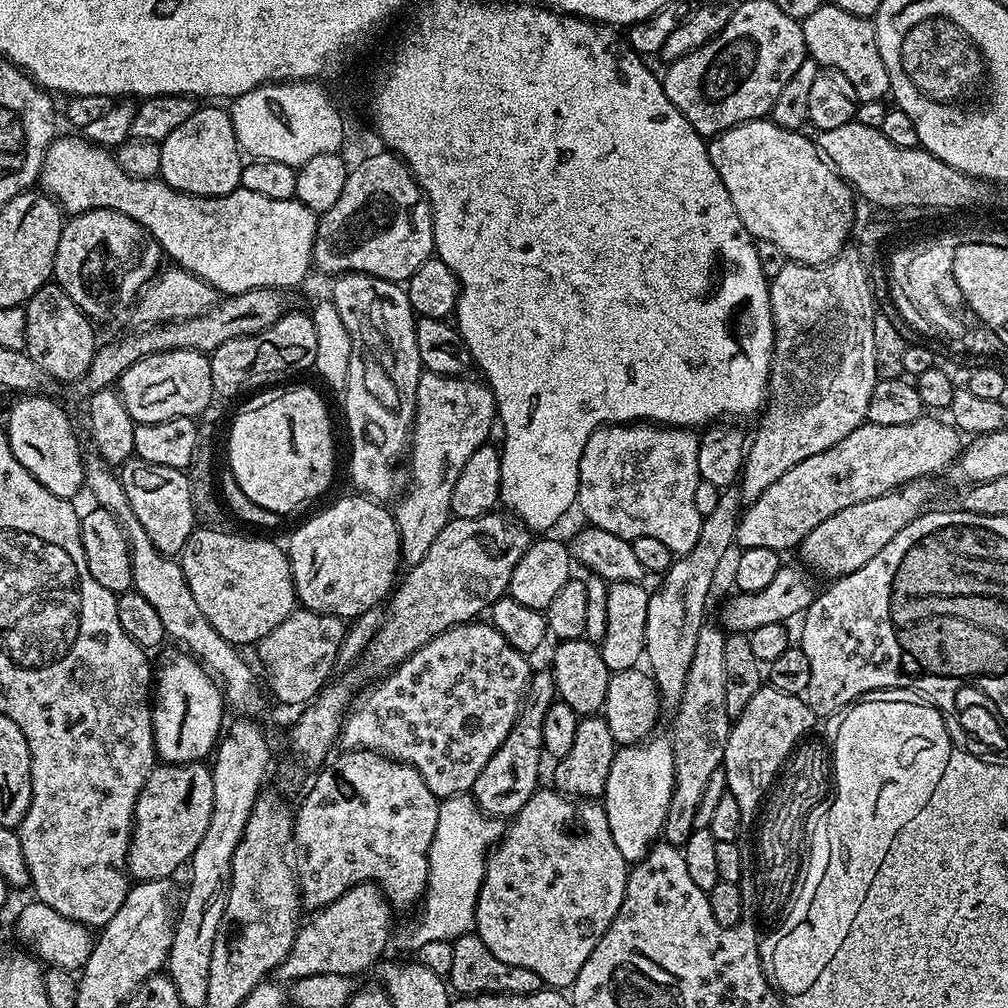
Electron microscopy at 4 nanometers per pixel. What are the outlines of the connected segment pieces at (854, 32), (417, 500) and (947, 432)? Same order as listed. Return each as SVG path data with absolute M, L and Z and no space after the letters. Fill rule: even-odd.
M825 2L810 14L810 18L802 21L800 29L807 55L820 68L833 68L846 74L859 103L884 100L889 95L890 74L886 62L882 62L882 54L878 54L876 25L869 17L846 14L846 10L838 10L838 6Z
M425 371L418 378L410 443L412 461L406 464L407 471L412 471L412 481L407 481L406 491L394 507L396 529L400 532L400 555L409 565L426 558L426 550L430 550L434 538L438 538L438 530L448 524L452 516L450 498L454 494L454 482L458 482L458 474L462 474L462 466L466 466L470 454L489 443L492 424L494 428L498 420L496 399L487 383L468 379Z
M919 416L906 426L859 424L830 450L798 462L743 509L736 525L736 544L741 549L765 548L781 554L787 548L799 549L806 534L838 510L893 492L911 480L947 473L962 451L962 436L951 423L943 424L932 416Z

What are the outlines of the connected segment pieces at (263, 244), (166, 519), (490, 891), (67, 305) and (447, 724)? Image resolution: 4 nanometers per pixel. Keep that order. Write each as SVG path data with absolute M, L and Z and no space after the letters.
M80 134L57 135L44 155L38 184L65 213L105 208L126 214L160 243L160 251L167 259L169 256L170 261L204 280L220 294L237 296L255 288L296 288L307 278L308 268L313 267L312 251L318 216L295 198L265 198L241 187L225 196L191 196L170 187L159 178L143 180L128 176L122 166L118 166L115 155L109 149L92 144Z
M133 458L119 465L118 475L134 517L142 524L154 546L164 556L179 557L197 527L189 473L183 468L158 466L154 462Z
M537 790L522 806L519 813L511 817L510 823L503 829L498 843L491 849L488 865L484 867L484 881L480 887L480 897L476 903L476 935L486 942L490 954L498 958L498 962L510 962L510 966L523 966L525 970L534 970L545 985L556 990L571 989L572 983L578 978L578 970L590 958L590 950L598 946L598 938L606 934L610 922L614 922L614 914L618 914L618 906L622 906L622 898L626 894L626 882L630 871L629 861L622 858L618 846L614 846L614 837L610 834L610 822L604 813L603 803L592 798L573 798L563 792Z
M49 282L43 284L28 303L23 305L26 314L26 351L38 366L53 381L71 382L78 379L91 359L96 356L98 339L92 329L93 321L72 301L70 294L62 290L59 284Z
M469 622L467 624L455 624L450 630L435 636L426 646L422 646L410 658L406 658L397 668L391 669L383 678L375 681L376 688L369 692L359 693L358 699L351 705L350 711L345 715L344 722L340 726L338 744L341 749L349 752L376 752L379 756L389 756L392 760L398 760L402 764L408 764L430 786L430 790L437 798L447 798L449 796L462 796L471 793L475 779L478 778L482 770L486 767L486 762L494 757L495 751L506 741L515 722L520 718L521 705L528 694L529 684L532 682L534 668L528 665L529 657L525 653L514 650L506 638L497 630L491 622Z

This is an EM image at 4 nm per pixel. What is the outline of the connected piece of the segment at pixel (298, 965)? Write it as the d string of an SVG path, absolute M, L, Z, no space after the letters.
M371 881L355 884L297 929L286 958L272 968L271 981L291 984L308 976L336 974L353 977L368 968L370 970L383 957L387 944L389 947L393 931L392 915L391 905L376 884Z

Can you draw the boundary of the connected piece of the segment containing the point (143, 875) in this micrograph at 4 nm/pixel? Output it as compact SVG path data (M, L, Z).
M157 763L146 778L142 790L138 794L138 802L132 815L132 837L128 843L128 862L126 871L133 881L166 880L175 877L180 867L187 865L192 859L194 850L198 850L198 842L206 834L206 826L210 826L210 814L214 810L214 778L212 769L207 763L165 764Z

